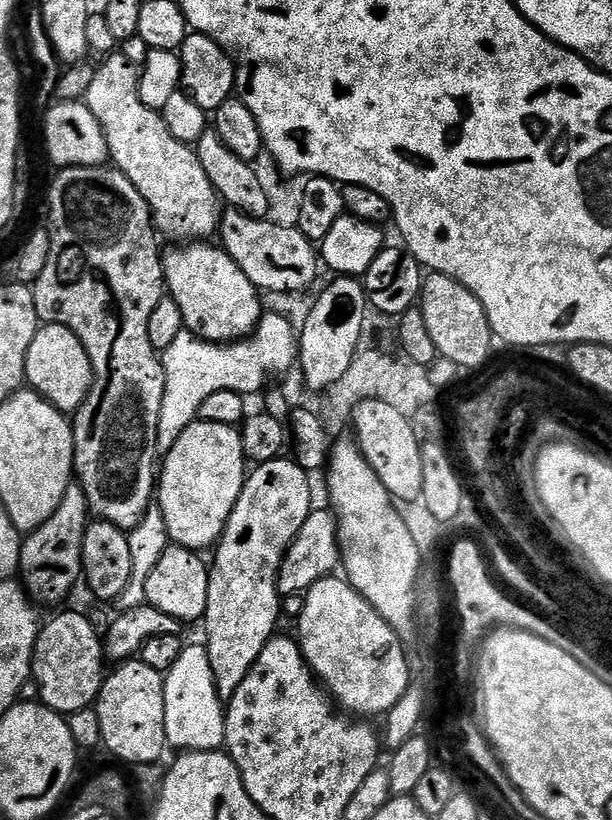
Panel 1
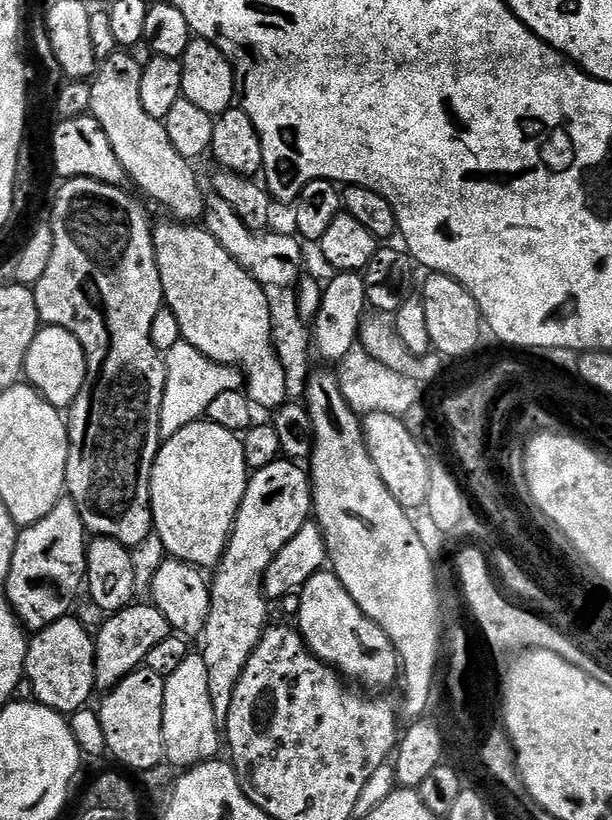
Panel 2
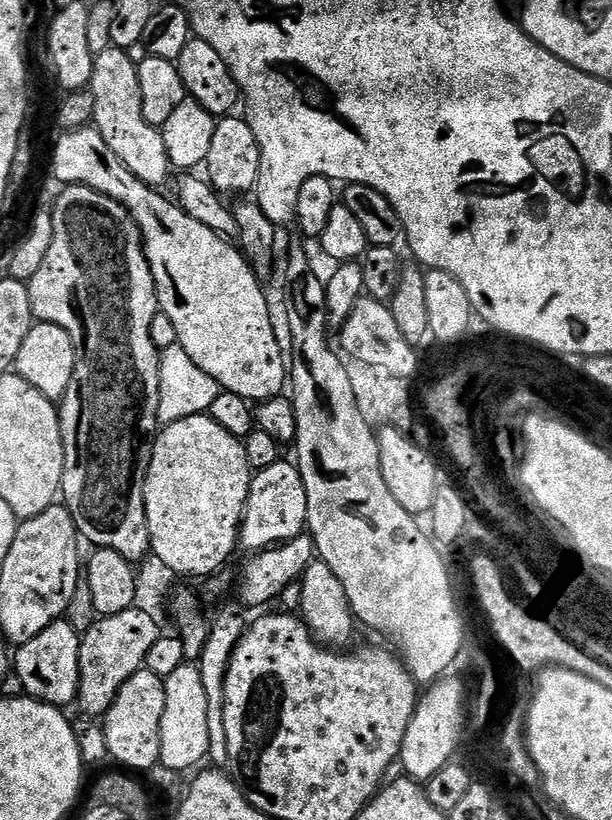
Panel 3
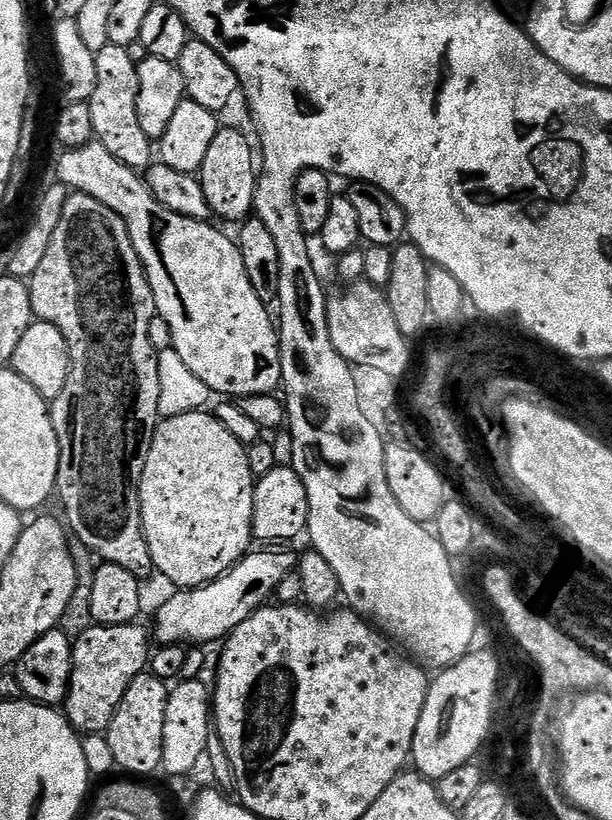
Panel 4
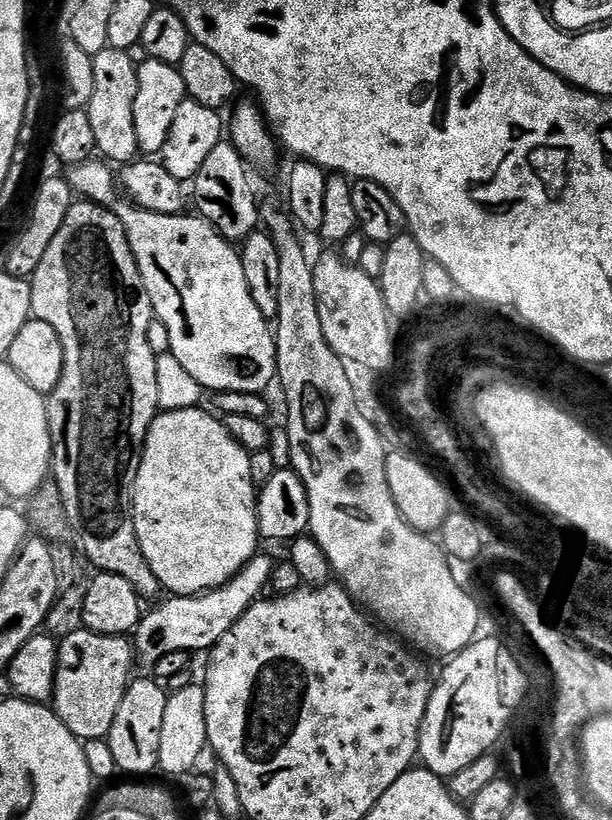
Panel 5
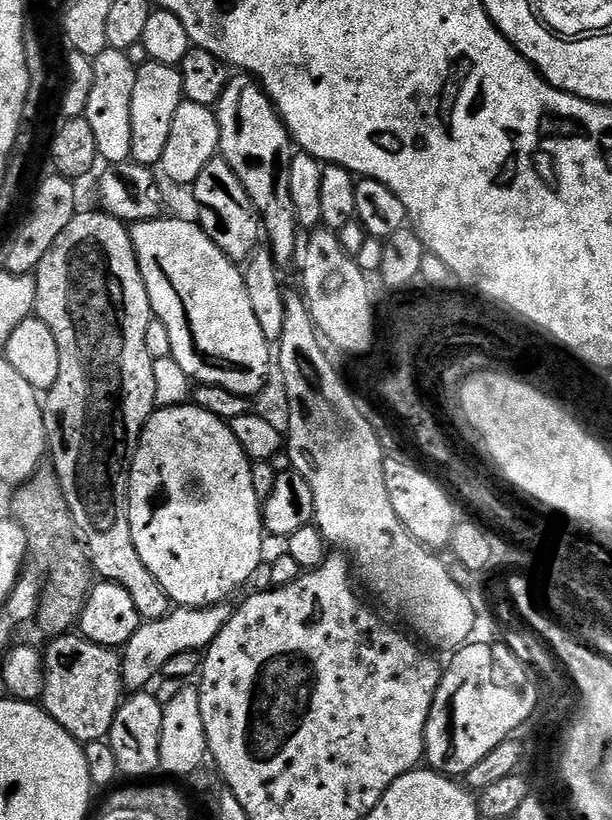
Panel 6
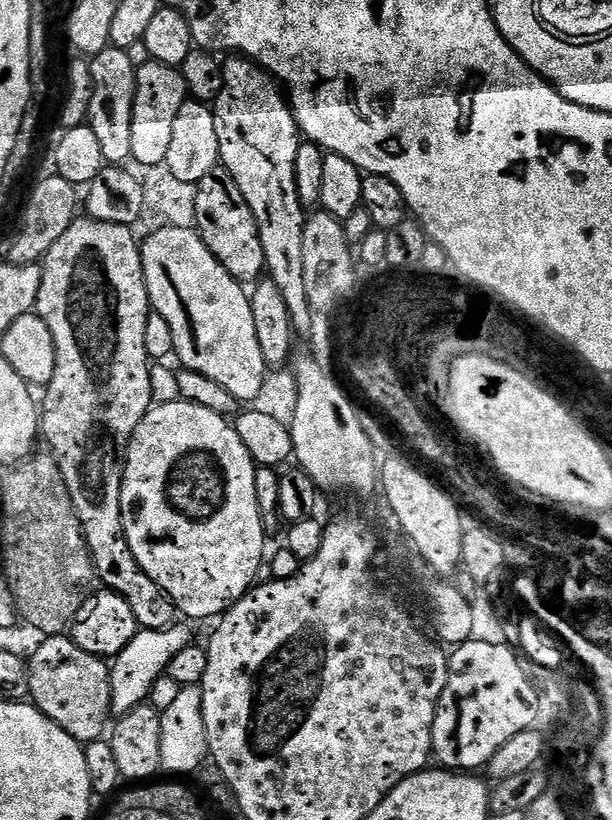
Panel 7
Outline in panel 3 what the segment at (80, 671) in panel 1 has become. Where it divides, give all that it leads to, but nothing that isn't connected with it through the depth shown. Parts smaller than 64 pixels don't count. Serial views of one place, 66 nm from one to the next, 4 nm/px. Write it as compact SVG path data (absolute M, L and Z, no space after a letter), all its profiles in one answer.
M67 619L55 620L38 638L19 645L14 652L14 673L22 678L27 695L43 704L65 706L80 695L80 637Z

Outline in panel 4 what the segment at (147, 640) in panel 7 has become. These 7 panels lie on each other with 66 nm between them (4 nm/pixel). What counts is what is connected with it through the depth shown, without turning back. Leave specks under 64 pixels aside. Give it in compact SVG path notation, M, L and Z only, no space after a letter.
M249 551L229 572L223 572L208 584L201 584L199 588L173 591L173 596L156 612L155 643L160 646L207 646L211 640L220 642L238 625L246 622L250 614L265 607L273 599L282 578L297 571L298 556L292 552L256 551Z

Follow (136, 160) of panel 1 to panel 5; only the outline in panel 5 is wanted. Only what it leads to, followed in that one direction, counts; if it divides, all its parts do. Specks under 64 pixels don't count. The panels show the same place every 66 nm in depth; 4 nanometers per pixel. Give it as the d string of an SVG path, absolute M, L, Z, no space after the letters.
M106 47L97 56L92 57L92 65L94 94L86 111L89 114L91 129L94 130L96 152L105 161L117 164L116 166L133 163L140 152L138 134L134 134L134 98L138 95L137 64L130 62L128 51Z

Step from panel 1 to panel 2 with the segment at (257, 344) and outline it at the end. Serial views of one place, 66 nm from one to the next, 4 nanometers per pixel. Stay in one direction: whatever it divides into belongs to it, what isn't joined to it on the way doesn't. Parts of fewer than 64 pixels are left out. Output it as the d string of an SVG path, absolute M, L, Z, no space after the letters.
M183 338L163 357L166 370L166 386L162 394L160 411L160 435L167 438L178 434L182 426L193 424L207 413L210 402L227 392L238 392L244 388L244 377L235 368L219 364L202 355Z

